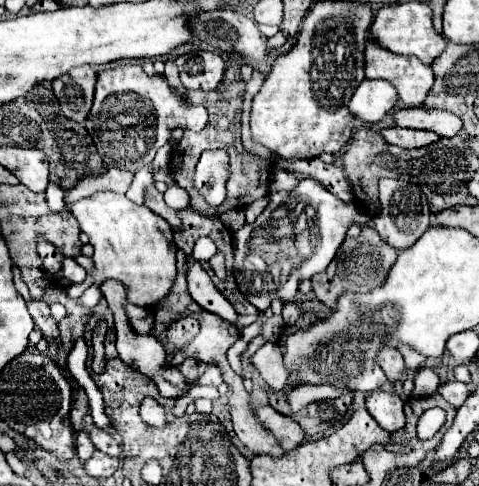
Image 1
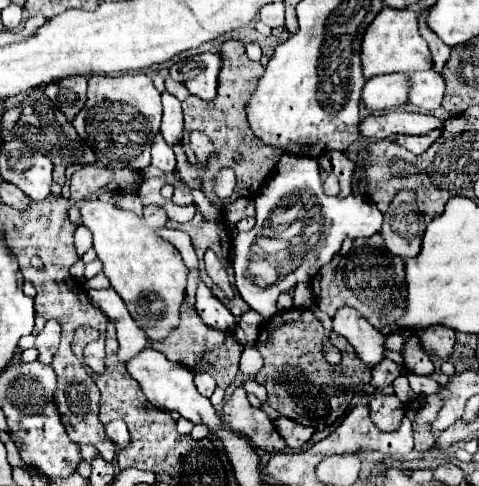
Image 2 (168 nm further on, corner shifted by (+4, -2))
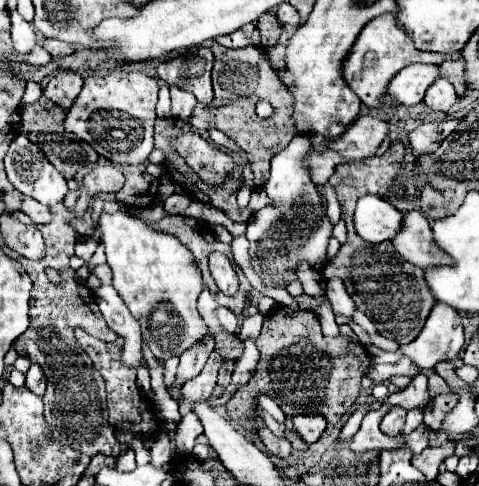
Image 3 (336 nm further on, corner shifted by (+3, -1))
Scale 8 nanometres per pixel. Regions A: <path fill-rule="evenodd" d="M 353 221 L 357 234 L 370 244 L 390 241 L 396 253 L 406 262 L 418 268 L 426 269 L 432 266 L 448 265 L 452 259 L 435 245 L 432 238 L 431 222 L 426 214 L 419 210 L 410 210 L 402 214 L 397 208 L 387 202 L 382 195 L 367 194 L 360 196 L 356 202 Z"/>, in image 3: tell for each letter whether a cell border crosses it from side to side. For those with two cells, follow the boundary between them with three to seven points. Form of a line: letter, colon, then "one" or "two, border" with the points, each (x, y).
A: two, border (402, 214), (399, 228), (390, 241)

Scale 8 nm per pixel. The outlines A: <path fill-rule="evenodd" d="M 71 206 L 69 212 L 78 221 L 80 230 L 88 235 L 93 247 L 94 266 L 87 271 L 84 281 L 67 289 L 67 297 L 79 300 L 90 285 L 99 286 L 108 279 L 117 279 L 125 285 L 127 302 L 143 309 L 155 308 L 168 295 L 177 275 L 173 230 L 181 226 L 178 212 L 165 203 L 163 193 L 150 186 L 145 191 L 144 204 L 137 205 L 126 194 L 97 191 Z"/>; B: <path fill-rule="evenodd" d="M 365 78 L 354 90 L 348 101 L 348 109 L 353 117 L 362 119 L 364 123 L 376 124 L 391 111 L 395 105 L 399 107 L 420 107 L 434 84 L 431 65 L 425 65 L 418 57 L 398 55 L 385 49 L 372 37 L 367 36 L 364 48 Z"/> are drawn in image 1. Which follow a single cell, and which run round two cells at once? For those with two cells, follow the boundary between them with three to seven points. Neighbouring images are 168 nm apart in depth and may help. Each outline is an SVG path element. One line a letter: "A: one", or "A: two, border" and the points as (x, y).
A: two, border (143, 204), (160, 215), (173, 229)
B: two, border (365, 78), (387, 80), (395, 90), (398, 104)

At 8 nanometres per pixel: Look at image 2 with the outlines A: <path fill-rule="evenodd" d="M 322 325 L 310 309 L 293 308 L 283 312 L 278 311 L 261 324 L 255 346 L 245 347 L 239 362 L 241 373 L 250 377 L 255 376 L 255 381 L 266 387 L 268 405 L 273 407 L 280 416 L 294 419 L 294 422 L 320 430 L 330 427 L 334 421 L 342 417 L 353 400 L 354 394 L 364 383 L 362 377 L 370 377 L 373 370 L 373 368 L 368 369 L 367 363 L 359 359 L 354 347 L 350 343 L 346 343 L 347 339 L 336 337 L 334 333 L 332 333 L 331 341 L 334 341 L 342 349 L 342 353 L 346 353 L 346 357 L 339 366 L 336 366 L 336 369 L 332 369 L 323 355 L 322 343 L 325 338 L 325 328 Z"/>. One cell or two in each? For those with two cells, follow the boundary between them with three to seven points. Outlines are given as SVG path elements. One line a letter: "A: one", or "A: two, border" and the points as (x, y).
A: two, border (255, 346), (263, 359), (263, 364), (255, 373), (255, 376)

